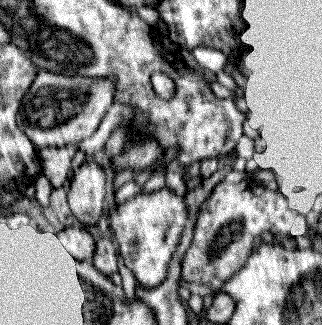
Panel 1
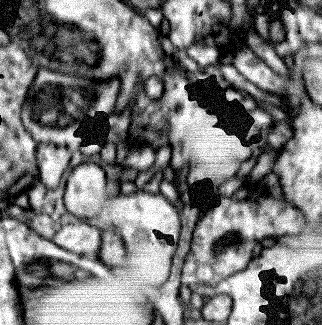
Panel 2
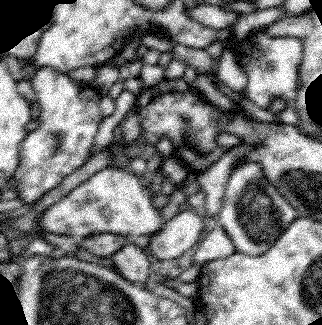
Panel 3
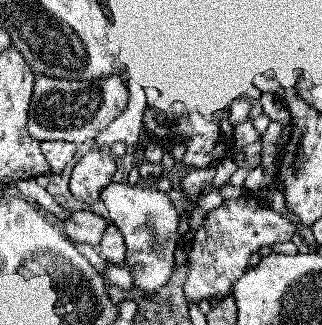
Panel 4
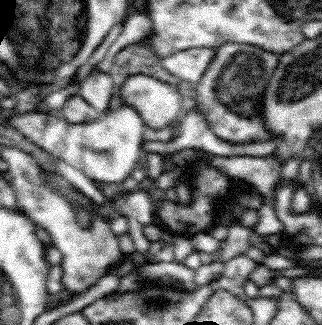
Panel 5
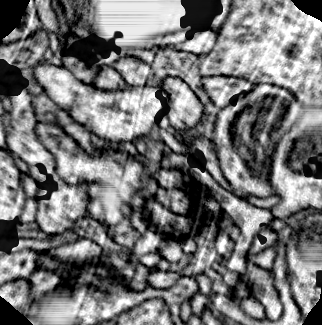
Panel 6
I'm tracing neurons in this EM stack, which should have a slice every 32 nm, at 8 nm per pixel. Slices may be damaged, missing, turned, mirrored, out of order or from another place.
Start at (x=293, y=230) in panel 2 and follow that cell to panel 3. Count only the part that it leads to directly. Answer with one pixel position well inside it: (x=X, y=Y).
(x=58, y=145)

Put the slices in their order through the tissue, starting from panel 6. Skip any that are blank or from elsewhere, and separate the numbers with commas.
6, 5, 4, 3, 2, 1

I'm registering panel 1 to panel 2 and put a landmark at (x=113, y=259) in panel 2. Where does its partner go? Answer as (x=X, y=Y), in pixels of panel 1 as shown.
(x=107, y=264)

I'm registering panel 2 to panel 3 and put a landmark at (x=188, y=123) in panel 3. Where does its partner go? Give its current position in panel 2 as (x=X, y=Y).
(x=175, y=108)

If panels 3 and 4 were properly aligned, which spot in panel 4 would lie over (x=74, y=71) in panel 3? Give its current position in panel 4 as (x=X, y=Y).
(x=280, y=202)

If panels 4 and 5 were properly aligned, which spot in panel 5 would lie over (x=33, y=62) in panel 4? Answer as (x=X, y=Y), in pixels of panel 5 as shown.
(x=289, y=56)

